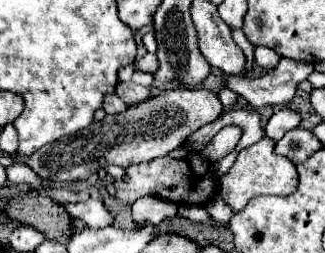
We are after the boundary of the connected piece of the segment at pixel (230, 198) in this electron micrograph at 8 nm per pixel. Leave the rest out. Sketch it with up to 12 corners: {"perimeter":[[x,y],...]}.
{"perimeter":[[264,137],[238,153],[218,193],[234,211],[290,195],[298,173]]}

